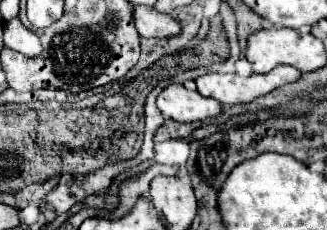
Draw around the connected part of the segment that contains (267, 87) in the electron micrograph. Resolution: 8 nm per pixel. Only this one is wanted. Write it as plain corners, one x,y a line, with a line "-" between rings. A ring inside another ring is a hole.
282,65
282,67
274,67
274,71
268,71
266,75
262,75
262,73
252,73
252,75
248,75
248,77
240,77
240,75
236,75
236,73
224,75
224,73
212,73
212,71
210,71
210,73
200,75
194,83
196,83
196,89
198,89
200,95
212,97
212,99
216,99
216,101
220,101
220,103
224,103
224,105
234,105
234,103
250,103
252,99
256,99
256,97
260,97
260,95
264,95
264,93
270,93
270,91
274,91
276,87
280,87
280,85
284,85
284,83
296,81
298,77
300,77
300,71
298,71
296,67
286,67
286,65

